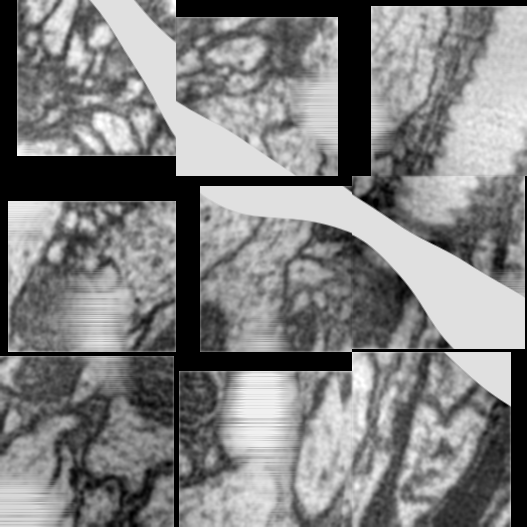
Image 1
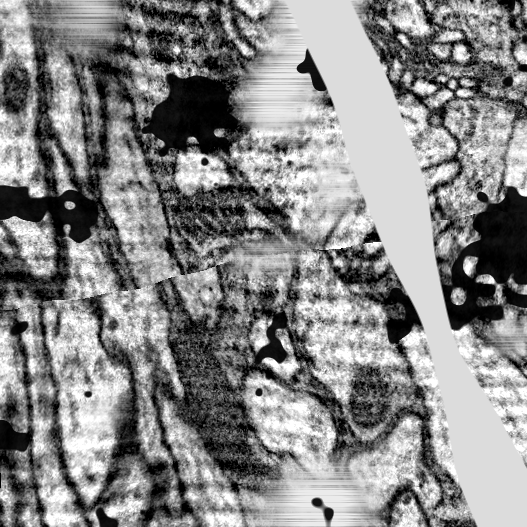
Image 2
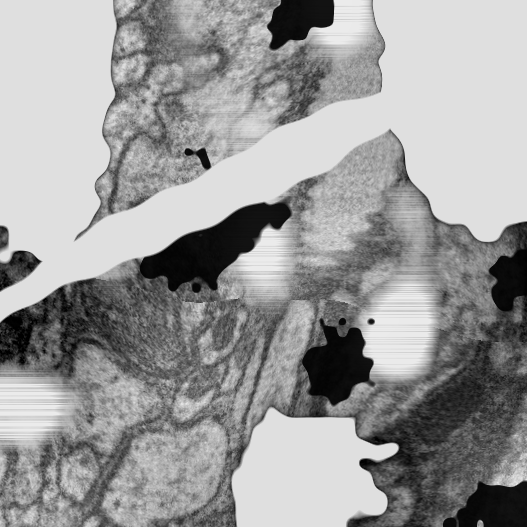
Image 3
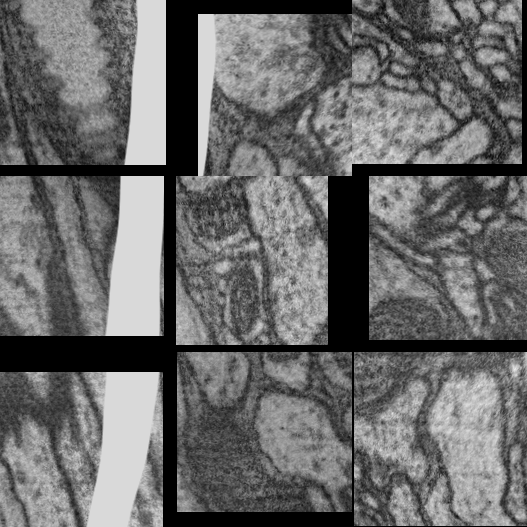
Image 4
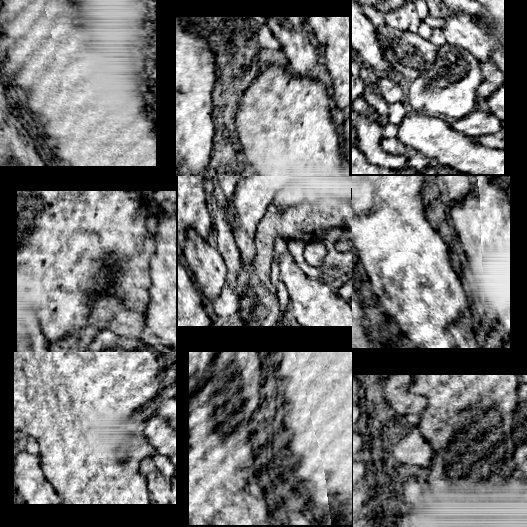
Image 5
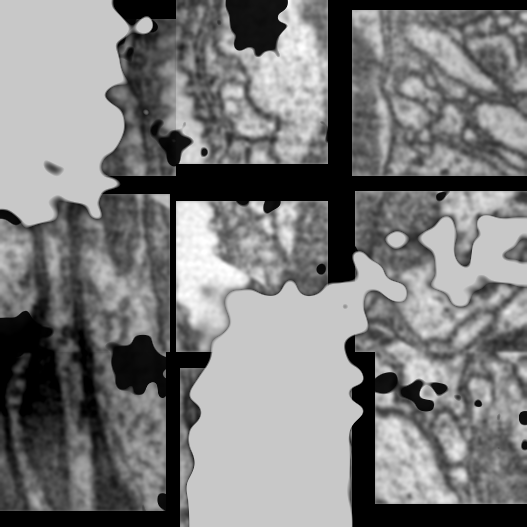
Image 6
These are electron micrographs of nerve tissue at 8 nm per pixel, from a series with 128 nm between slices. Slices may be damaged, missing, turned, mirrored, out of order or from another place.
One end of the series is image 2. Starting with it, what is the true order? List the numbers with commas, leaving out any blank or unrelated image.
2, 4, 1, 3, 5, 6

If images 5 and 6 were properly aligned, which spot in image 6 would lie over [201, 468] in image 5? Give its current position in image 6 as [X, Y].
[98, 254]

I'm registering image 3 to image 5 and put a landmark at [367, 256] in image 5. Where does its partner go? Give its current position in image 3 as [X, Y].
[417, 396]

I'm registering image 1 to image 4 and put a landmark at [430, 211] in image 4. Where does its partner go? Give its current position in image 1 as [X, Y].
[146, 267]

